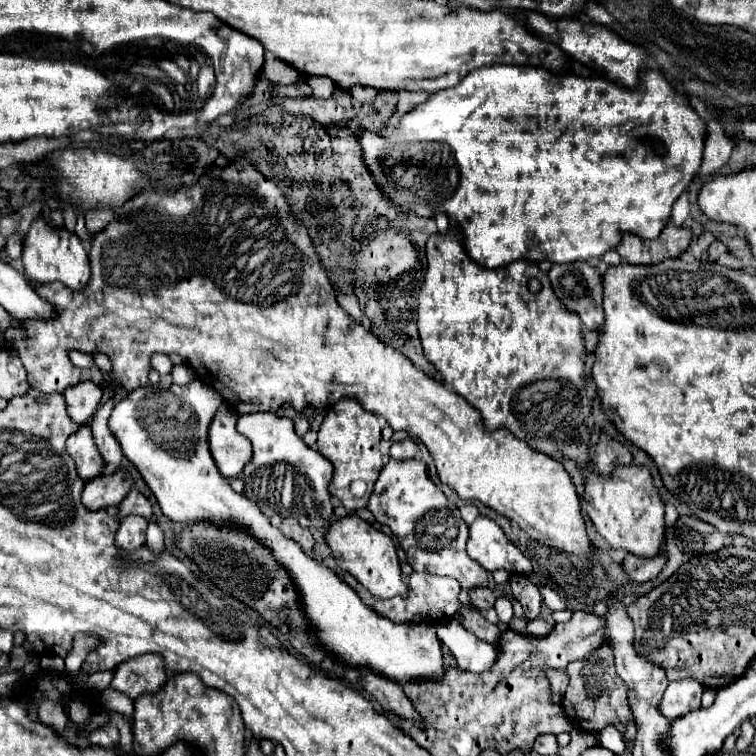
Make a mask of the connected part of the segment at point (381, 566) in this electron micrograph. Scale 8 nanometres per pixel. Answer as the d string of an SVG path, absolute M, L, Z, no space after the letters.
M347 515L331 523L325 533L325 541L337 561L337 565L351 573L361 585L365 585L373 597L391 599L395 595L407 595L407 585L401 579L401 567L395 551L395 543L387 533L373 529L367 521L357 515Z

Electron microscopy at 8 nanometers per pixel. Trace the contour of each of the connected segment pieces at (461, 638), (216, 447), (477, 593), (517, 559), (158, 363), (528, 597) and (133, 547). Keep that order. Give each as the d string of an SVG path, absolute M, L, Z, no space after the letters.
M457 617L439 623L437 637L445 647L449 647L451 655L457 659L457 665L465 671L483 673L491 669L497 661L497 645L477 639L471 631L461 625Z
M221 405L209 425L209 451L223 477L237 477L249 461L249 441L235 429L237 413Z
M475 587L469 591L469 595L471 595L471 603L477 609L485 609L495 603L495 593L489 587Z
M479 515L469 527L467 553L487 571L505 569L509 573L531 573L529 559L505 537L501 527L485 515Z
M155 355L153 357L153 369L157 369L161 375L169 375L173 369L173 361L167 355Z
M511 575L509 585L511 585L513 599L517 599L523 605L525 617L527 619L535 619L539 615L539 611L541 611L539 587L533 585L525 575Z
M129 515L129 519L125 519L125 523L119 525L115 545L127 553L133 553L145 545L145 531L147 531L147 519Z

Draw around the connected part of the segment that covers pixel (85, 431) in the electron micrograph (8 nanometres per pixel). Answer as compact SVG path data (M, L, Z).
M81 427L67 439L65 451L75 461L77 475L83 481L91 481L93 477L101 475L101 455L97 455L97 445L93 443L93 435L89 427Z

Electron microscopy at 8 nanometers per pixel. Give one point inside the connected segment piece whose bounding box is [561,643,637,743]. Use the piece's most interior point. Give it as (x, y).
(595, 698)

